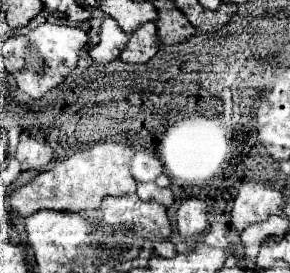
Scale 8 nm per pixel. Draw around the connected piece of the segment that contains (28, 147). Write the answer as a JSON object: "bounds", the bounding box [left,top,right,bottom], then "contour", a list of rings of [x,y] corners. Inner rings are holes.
{"bounds":[16,135,52,169],"contour":[[[28,135],[20,139],[16,159],[24,163],[28,169],[40,169],[52,159],[52,147],[46,141],[36,141]]]}

